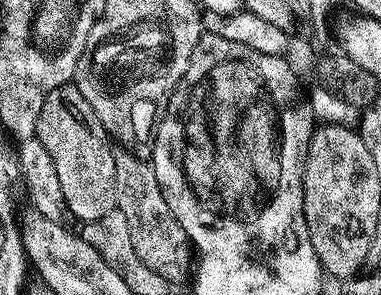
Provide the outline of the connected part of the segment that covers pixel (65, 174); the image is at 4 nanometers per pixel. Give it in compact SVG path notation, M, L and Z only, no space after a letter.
M58 87L45 97L35 133L41 145L49 149L49 157L53 157L57 177L61 180L61 193L65 193L65 203L71 210L71 219L79 219L80 224L85 224L97 221L97 217L105 217L105 213L112 211L115 207L113 147L89 101L81 97L76 87Z

